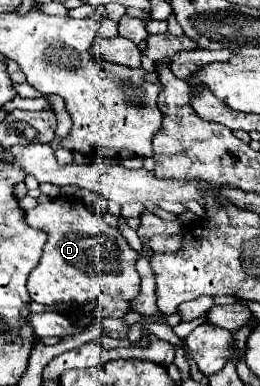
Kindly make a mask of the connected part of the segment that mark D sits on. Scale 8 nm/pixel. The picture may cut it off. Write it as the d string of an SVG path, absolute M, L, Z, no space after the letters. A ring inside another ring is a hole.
M56 197L38 203L34 209L24 213L24 221L26 225L48 233L48 243L44 245L42 259L28 279L30 297L36 303L64 303L68 315L80 315L88 305L96 303L102 293L124 301L138 297L142 281L136 271L138 255L130 249L116 227L110 227L82 201L74 197Z

